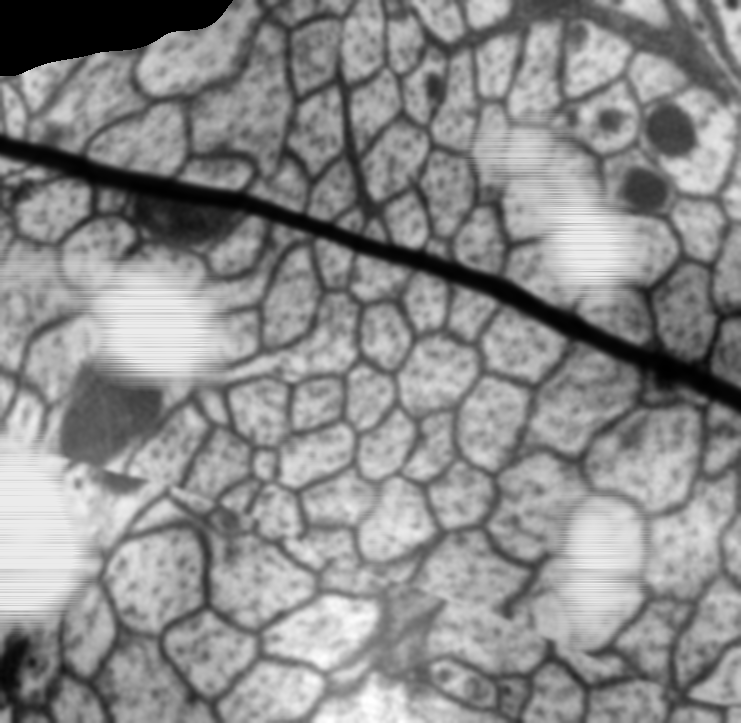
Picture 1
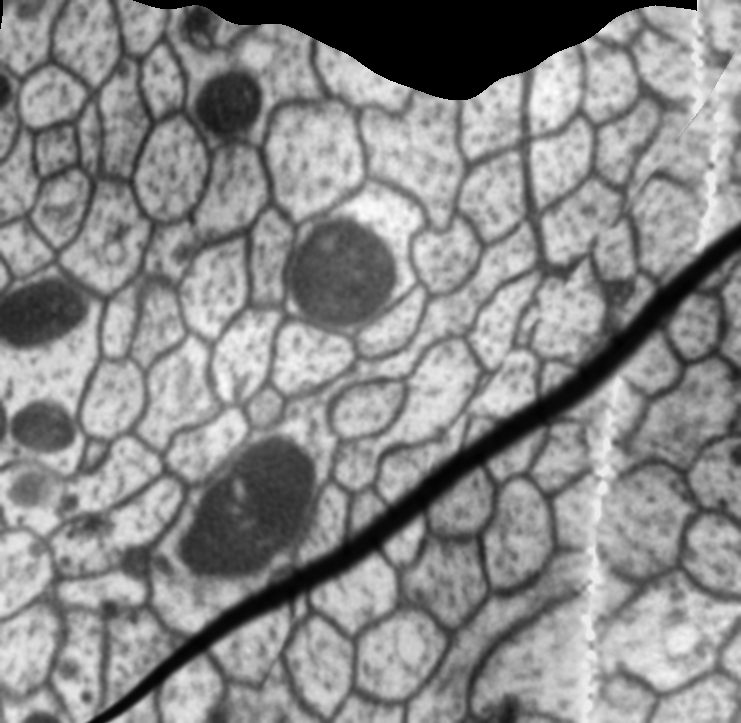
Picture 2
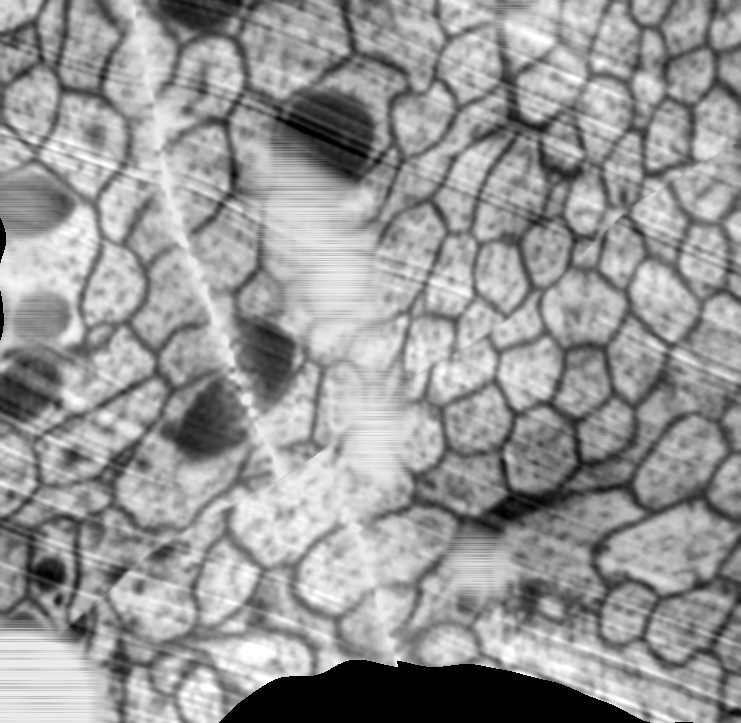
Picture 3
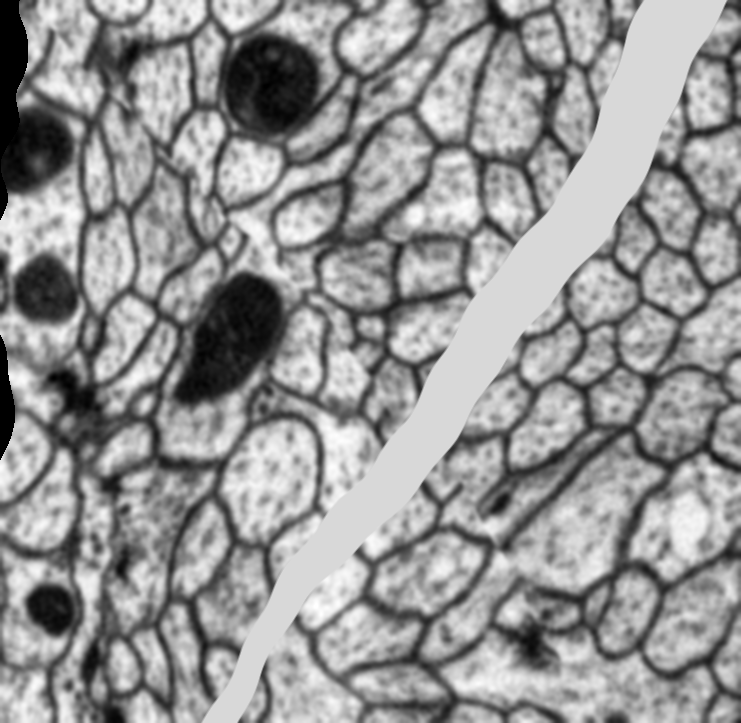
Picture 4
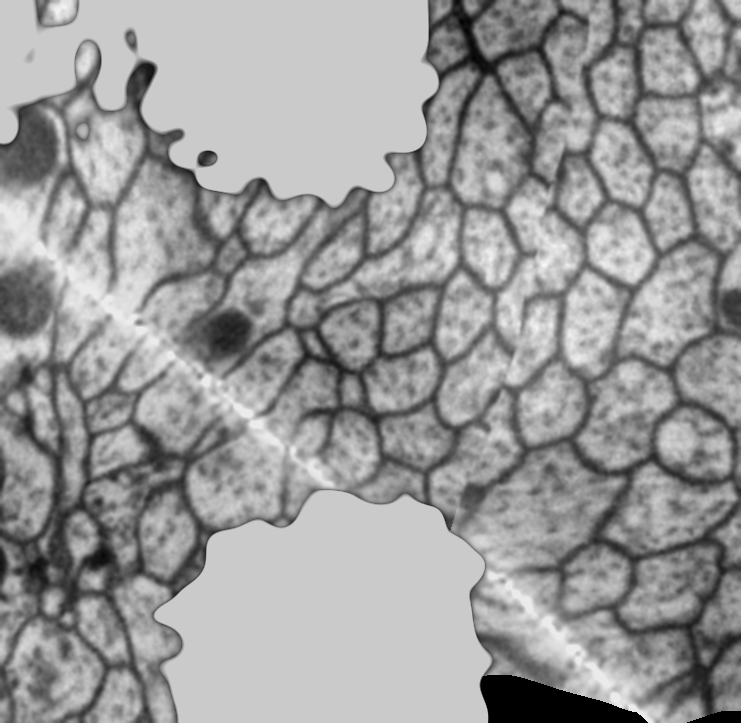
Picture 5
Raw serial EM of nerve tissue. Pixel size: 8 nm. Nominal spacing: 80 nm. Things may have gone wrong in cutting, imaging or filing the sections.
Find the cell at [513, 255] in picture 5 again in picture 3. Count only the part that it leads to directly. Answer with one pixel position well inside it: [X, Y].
[501, 278]

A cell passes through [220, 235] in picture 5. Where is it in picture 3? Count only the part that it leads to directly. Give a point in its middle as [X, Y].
[228, 252]

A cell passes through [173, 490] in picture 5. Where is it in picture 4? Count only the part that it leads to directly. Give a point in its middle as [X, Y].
[204, 547]

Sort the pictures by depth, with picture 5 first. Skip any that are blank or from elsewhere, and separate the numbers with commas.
5, 1, 4, 2, 3

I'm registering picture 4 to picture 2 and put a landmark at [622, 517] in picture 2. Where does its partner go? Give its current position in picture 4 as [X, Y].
[655, 417]

